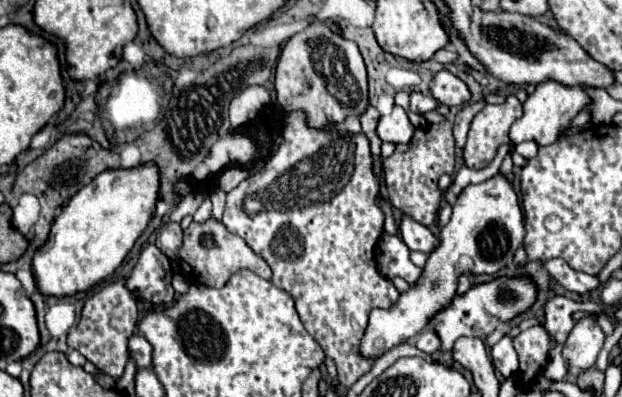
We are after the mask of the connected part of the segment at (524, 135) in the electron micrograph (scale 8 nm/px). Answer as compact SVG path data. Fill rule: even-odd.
M540 82L536 86L534 94L528 96L524 102L524 116L516 120L510 128L510 140L514 144L520 144L524 140L534 140L540 146L556 142L556 138L562 134L562 130L570 124L570 120L584 108L586 94L578 86L560 86L560 82Z

